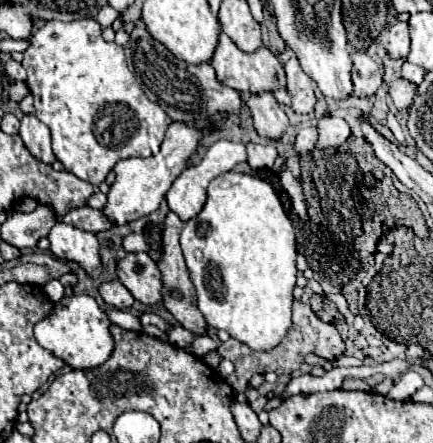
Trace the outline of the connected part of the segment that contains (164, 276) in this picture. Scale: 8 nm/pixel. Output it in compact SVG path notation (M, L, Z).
M169 211L165 215L163 235L161 235L163 253L161 253L161 259L157 261L157 267L161 271L161 283L163 283L163 287L161 287L161 303L179 321L179 325L193 331L195 335L205 335L207 333L207 323L205 323L203 315L199 315L199 309L195 307L195 287L191 287L191 279L187 275L187 265L183 263L183 251L179 247L181 229L183 229L183 221L173 211Z

